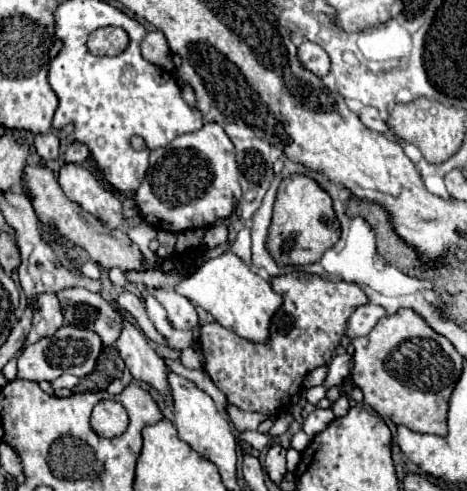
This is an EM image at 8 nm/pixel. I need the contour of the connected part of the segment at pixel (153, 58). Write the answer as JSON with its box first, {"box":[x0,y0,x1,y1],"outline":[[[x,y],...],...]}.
{"box":[141,31,175,71],"outline":[[[151,31],[151,33],[147,33],[143,37],[141,53],[143,53],[143,57],[149,63],[153,63],[153,65],[157,65],[157,67],[161,67],[165,71],[173,71],[175,69],[173,59],[171,59],[169,43],[165,41],[165,35],[161,31]]]}

